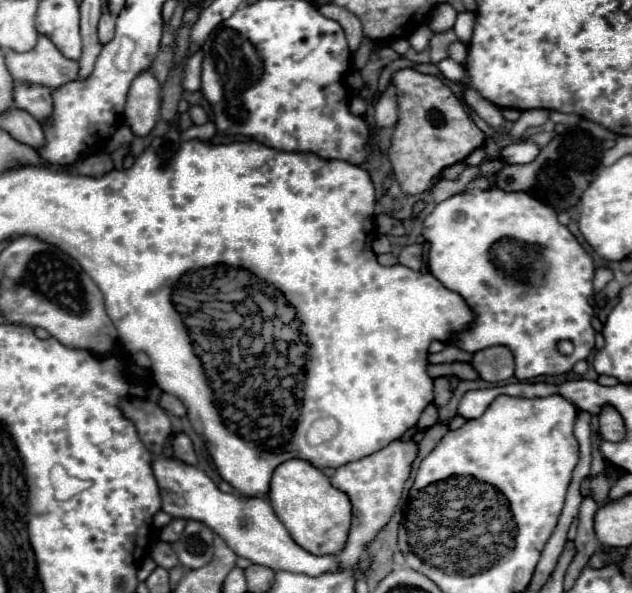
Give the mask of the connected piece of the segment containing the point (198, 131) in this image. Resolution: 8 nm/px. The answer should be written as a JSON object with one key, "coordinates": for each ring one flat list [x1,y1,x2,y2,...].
{"coordinates":[[209,121,205,125,193,125,193,127,189,127,187,131,181,133,181,139,183,141,193,141,193,139,209,141,213,135,215,135,215,125]]}

